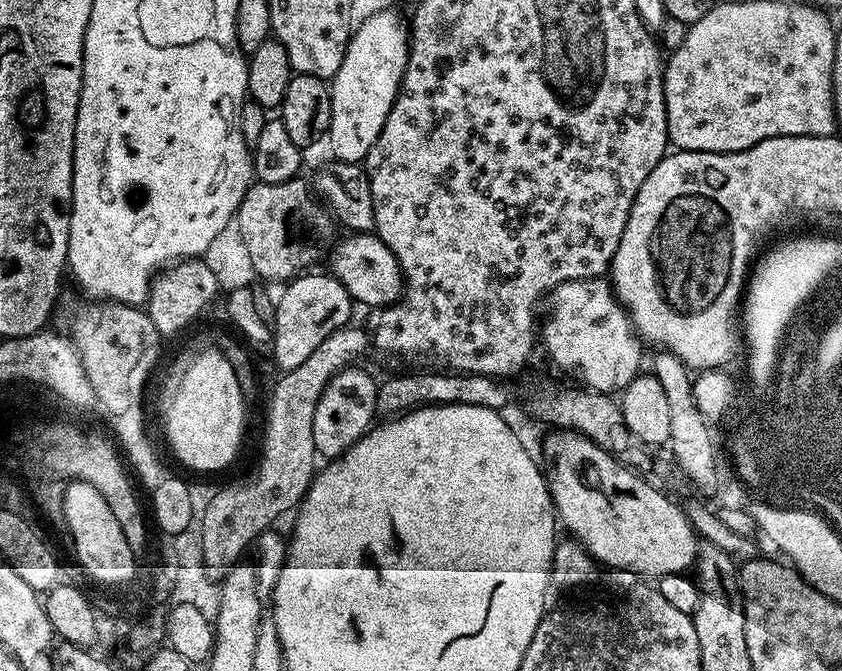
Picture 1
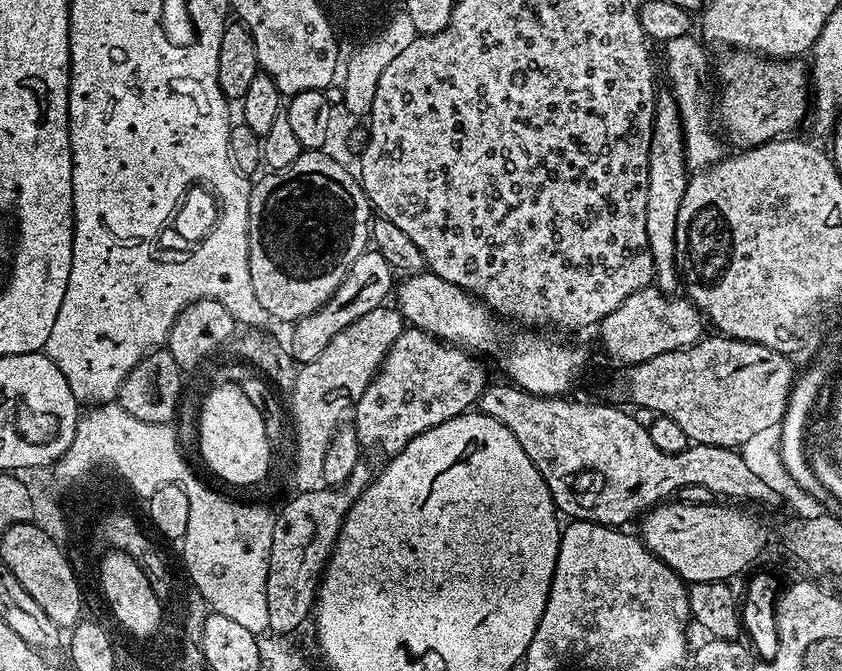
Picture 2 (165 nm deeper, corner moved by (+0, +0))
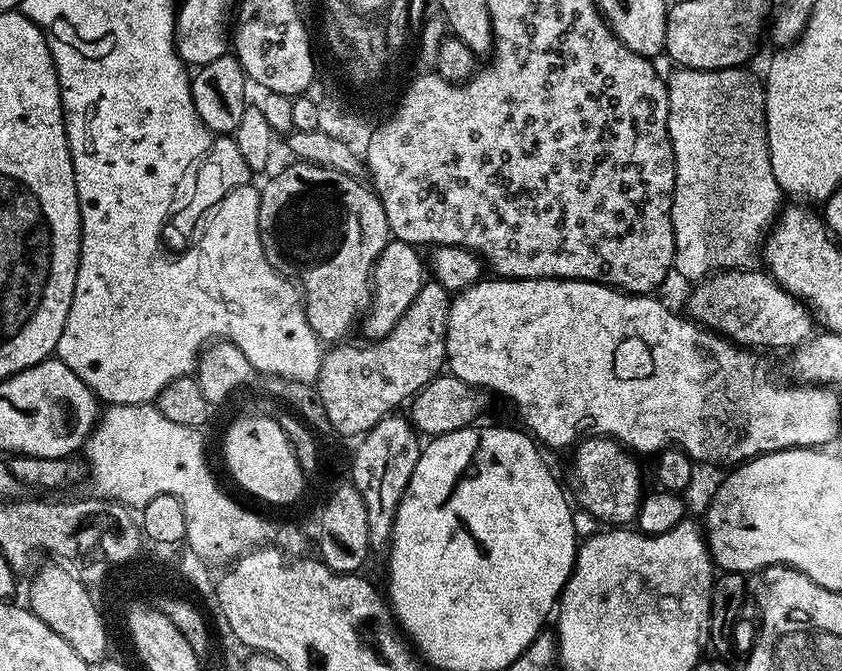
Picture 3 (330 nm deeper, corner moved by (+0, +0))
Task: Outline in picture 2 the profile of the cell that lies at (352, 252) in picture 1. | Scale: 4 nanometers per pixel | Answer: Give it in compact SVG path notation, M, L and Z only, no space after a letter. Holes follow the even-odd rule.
M413 272L401 280L404 281L401 284L399 281L394 288L394 304L411 327L421 328L435 339L455 344L465 352L481 357L493 356L508 375L505 377L530 394L563 397L571 393L568 391L575 386L584 368L582 349L563 344L560 340L551 340L543 336L540 330L520 330L524 332L516 332L512 336L511 330L504 325L507 323L492 309L477 300L471 292L446 282L446 278L438 278L438 274L433 272Z

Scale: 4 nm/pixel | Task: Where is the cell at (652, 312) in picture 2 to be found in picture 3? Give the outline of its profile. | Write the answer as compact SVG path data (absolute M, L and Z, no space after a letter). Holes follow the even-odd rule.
M756 271L717 272L699 281L688 296L687 315L700 327L753 350L791 350L811 340L814 335L814 317L808 305L797 296L792 296L767 271Z

